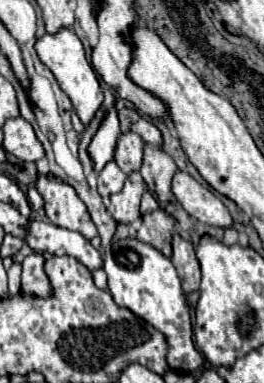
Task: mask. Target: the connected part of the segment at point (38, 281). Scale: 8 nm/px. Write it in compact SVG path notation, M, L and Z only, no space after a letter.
M31 253L23 261L23 279L21 279L21 291L25 295L35 295L35 297L47 297L51 295L51 283L43 271L43 255L41 253Z

